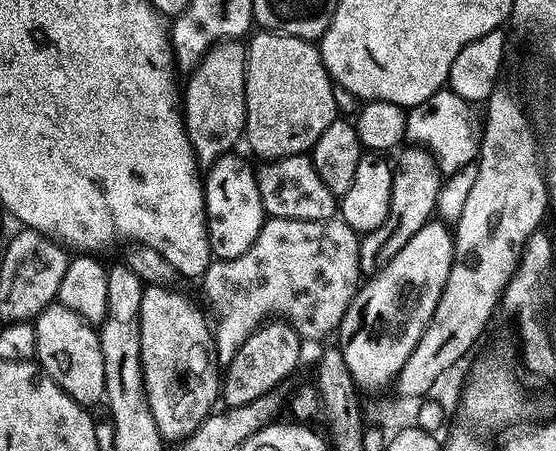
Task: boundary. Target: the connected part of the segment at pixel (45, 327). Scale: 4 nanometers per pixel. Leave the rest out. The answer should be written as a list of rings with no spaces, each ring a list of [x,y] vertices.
[[[58,303],[45,307],[39,312],[38,316],[42,317],[43,321],[36,317],[33,324],[37,335],[35,357],[39,368],[50,375],[57,383],[57,387],[61,387],[61,391],[68,393],[78,405],[92,407],[91,405],[97,404],[98,401],[99,403],[102,402],[106,395],[104,360],[102,358],[101,343],[95,345],[96,341],[99,340],[99,333],[91,337],[97,331],[96,326],[81,315],[77,315],[77,311],[71,311],[69,307]]]

